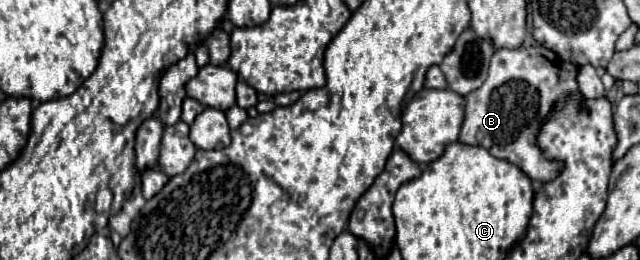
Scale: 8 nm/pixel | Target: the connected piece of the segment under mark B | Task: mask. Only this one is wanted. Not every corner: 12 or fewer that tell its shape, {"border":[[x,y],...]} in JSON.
{"border":[[542,45],[496,49],[458,141],[532,181],[558,175],[534,135],[578,91]]}

